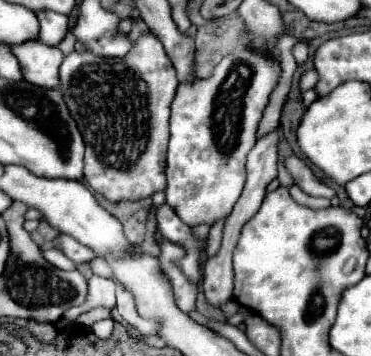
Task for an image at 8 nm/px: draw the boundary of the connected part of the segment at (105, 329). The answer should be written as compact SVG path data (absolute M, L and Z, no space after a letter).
M112 318L103 319L102 321L96 322L92 326L93 333L95 333L97 337L103 340L109 339L109 337L111 337L113 329L114 329L114 320Z

